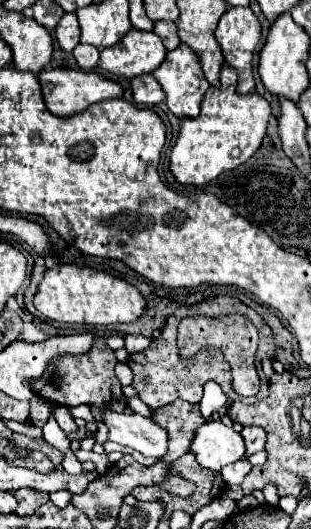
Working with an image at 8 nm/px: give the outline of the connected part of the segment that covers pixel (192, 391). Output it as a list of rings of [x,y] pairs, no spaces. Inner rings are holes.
[[[174,315],[172,329],[168,329],[172,341],[158,341],[158,339],[154,339],[144,351],[134,353],[134,355],[130,355],[130,357],[126,359],[126,365],[130,365],[130,369],[132,369],[132,373],[134,373],[132,387],[138,391],[140,399],[142,399],[150,409],[158,409],[158,407],[162,407],[162,405],[166,405],[166,403],[170,403],[170,401],[174,401],[174,399],[184,399],[184,401],[188,401],[188,403],[198,403],[200,397],[202,397],[204,384],[210,381],[210,379],[216,381],[216,383],[224,389],[228,401],[236,401],[237,399],[253,403],[269,395],[268,380],[262,372],[260,365],[263,359],[258,361],[255,357],[255,364],[260,377],[260,385],[262,385],[262,395],[258,395],[257,393],[252,398],[241,398],[240,395],[234,391],[234,387],[232,387],[230,365],[226,363],[226,359],[224,359],[222,352],[218,348],[202,348],[199,354],[193,358],[180,359],[178,347],[176,347],[176,343],[174,343],[174,325],[178,325],[178,317],[176,317],[176,315]],[[262,379],[266,379],[266,381],[262,381]]]

